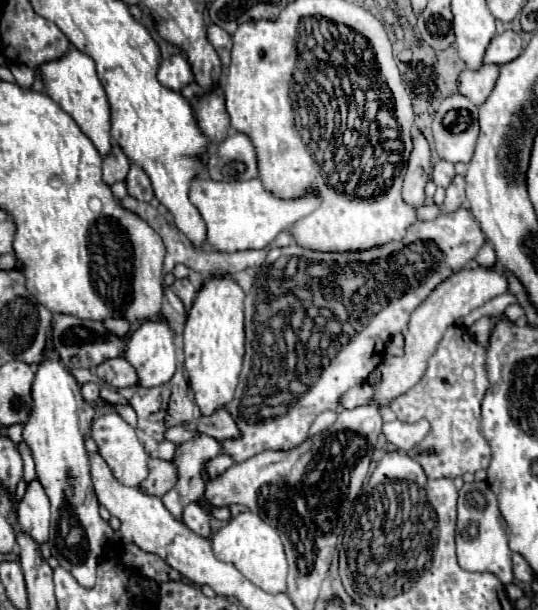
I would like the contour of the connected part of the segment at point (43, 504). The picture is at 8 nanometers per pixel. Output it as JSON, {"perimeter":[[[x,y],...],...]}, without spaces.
{"perimeter":[[[37,479],[27,483],[27,491],[17,507],[17,523],[37,543],[45,543],[49,535],[49,497]]]}

